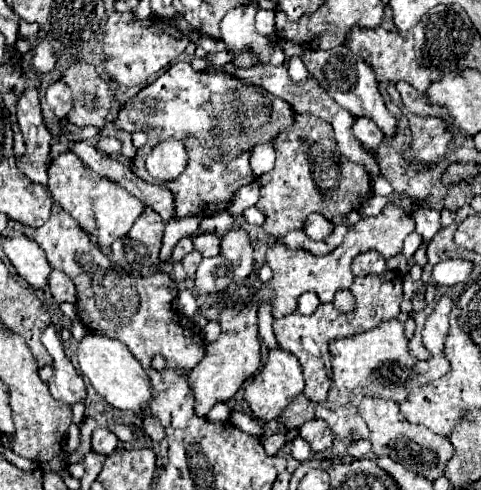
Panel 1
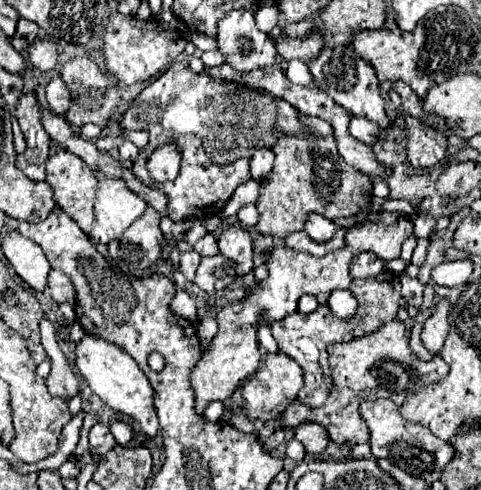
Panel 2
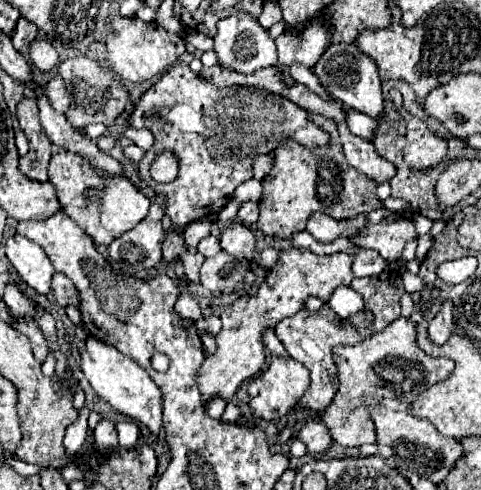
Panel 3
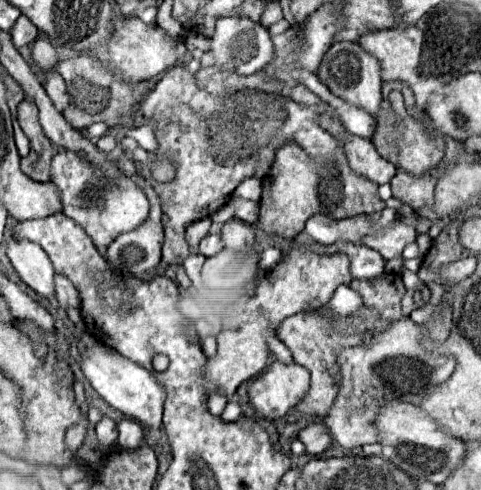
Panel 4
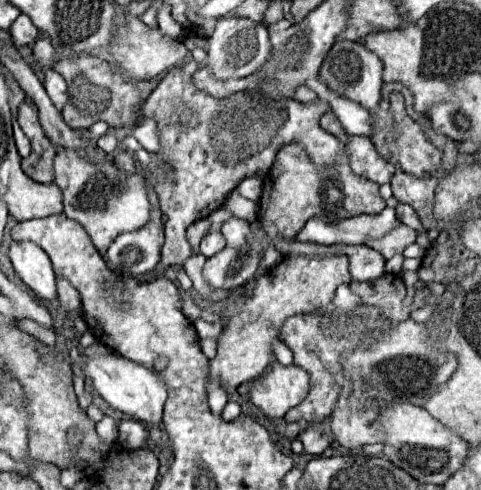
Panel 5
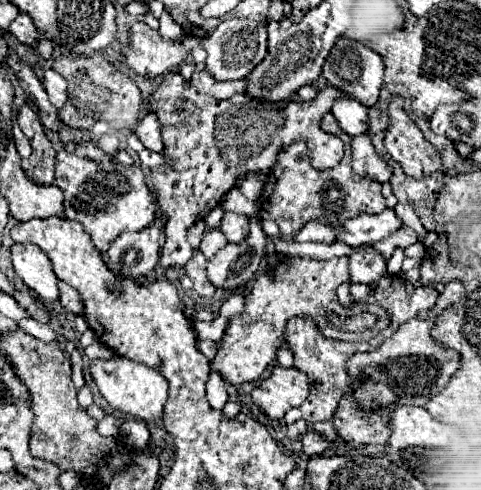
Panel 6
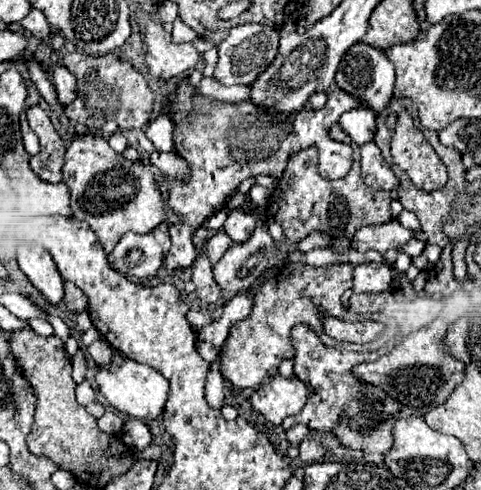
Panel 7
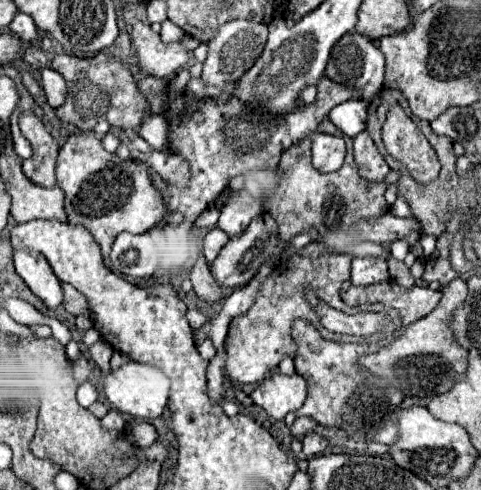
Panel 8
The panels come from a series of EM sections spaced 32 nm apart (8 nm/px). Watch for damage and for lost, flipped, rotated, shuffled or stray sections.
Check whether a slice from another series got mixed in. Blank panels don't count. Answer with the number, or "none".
none

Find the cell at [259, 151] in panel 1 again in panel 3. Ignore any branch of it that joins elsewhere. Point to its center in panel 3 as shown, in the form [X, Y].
[262, 167]

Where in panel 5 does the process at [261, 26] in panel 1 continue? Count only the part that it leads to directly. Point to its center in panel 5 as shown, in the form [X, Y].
[275, 14]

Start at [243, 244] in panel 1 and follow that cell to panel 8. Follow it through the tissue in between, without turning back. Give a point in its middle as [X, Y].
[234, 217]

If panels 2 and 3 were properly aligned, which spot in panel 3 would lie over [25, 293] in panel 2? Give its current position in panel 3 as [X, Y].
[28, 294]

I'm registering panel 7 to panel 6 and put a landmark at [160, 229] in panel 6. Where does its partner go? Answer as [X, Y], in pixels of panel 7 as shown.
[165, 230]

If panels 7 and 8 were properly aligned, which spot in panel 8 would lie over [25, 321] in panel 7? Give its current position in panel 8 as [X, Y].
[23, 325]

